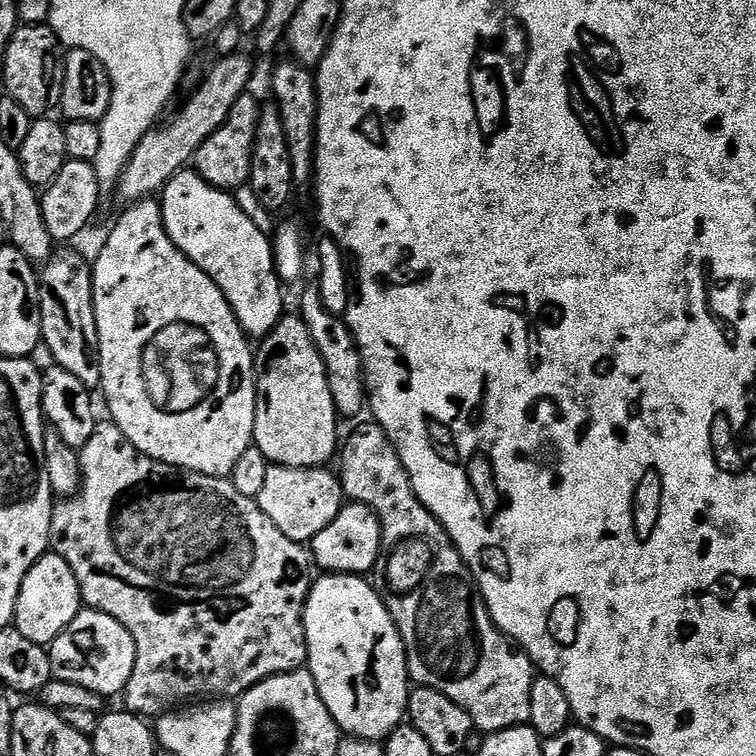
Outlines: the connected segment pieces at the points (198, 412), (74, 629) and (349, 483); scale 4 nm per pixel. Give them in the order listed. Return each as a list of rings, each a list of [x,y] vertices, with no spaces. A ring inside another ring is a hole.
[[[149,198],[139,202],[132,202],[127,205],[128,208],[116,220],[116,225],[112,228],[112,233],[108,236],[108,241],[104,244],[104,249],[97,254],[96,260],[94,256],[94,263],[92,264],[92,301],[94,302],[94,314],[96,315],[96,325],[98,326],[98,342],[100,343],[100,386],[99,391],[104,392],[104,400],[108,403],[108,412],[111,423],[117,424],[122,430],[122,434],[126,434],[128,441],[138,449],[142,454],[146,454],[150,458],[154,458],[163,464],[170,464],[174,468],[185,468],[187,472],[201,472],[207,476],[223,476],[225,478],[231,477],[234,470],[234,462],[238,462],[238,458],[242,458],[242,454],[246,454],[248,448],[253,447],[254,441],[252,435],[254,434],[254,418],[256,417],[256,361],[254,359],[254,348],[250,343],[249,337],[242,330],[242,326],[238,322],[238,318],[234,314],[234,310],[230,306],[230,302],[226,302],[226,298],[222,294],[222,290],[218,290],[218,286],[211,278],[206,275],[198,266],[194,266],[194,262],[190,262],[190,258],[186,258],[186,254],[182,254],[174,246],[174,242],[168,237],[168,231],[164,228],[164,210],[161,201],[156,198]],[[172,320],[192,320],[204,328],[210,330],[216,346],[218,346],[218,354],[222,360],[222,380],[220,380],[220,390],[216,396],[212,396],[206,404],[202,404],[200,408],[192,410],[190,414],[182,416],[182,414],[162,414],[158,412],[150,402],[150,398],[146,396],[144,390],[144,382],[142,382],[142,360],[138,360],[140,350],[144,346],[144,342],[164,324],[172,322]]]
[[[82,610],[51,644],[50,655],[55,679],[74,682],[74,686],[86,686],[86,690],[111,698],[123,693],[130,682],[130,674],[134,674],[136,647],[130,630],[126,630],[122,622],[110,618],[105,612]]]
[[[367,422],[368,424],[360,424],[352,432],[352,437],[348,442],[343,443],[342,451],[339,453],[340,468],[338,467],[338,475],[340,485],[344,487],[345,497],[349,501],[357,504],[364,504],[367,508],[372,508],[376,512],[376,517],[380,520],[380,524],[384,527],[384,537],[382,538],[382,546],[380,547],[380,557],[374,569],[375,587],[380,593],[380,597],[384,599],[384,605],[390,610],[390,614],[394,618],[394,622],[398,626],[400,636],[404,640],[404,649],[408,655],[408,674],[413,685],[422,688],[433,688],[442,694],[446,694],[446,698],[450,698],[454,702],[458,702],[458,706],[462,706],[462,710],[466,710],[470,714],[473,725],[477,729],[481,728],[481,733],[491,734],[493,732],[501,732],[507,728],[519,728],[528,724],[530,718],[530,690],[534,679],[534,665],[532,659],[522,651],[519,647],[514,646],[513,641],[509,640],[499,626],[492,620],[492,615],[488,609],[488,603],[484,601],[484,595],[480,592],[480,587],[476,584],[474,574],[468,569],[468,563],[460,557],[460,551],[452,544],[452,539],[448,537],[448,533],[444,531],[443,526],[438,522],[438,518],[434,518],[434,514],[430,514],[430,510],[426,510],[423,502],[416,497],[416,491],[412,485],[412,479],[408,477],[406,466],[402,466],[402,458],[398,454],[398,450],[390,442],[390,438],[386,434],[386,430],[382,430],[382,426],[375,422]]]

